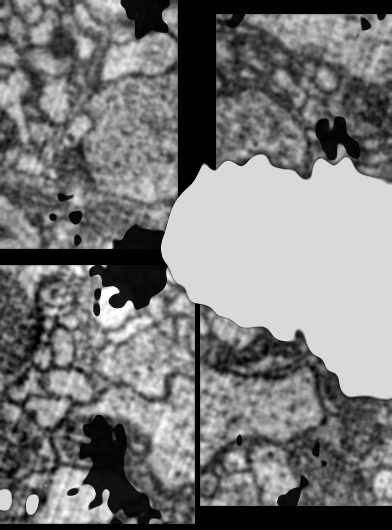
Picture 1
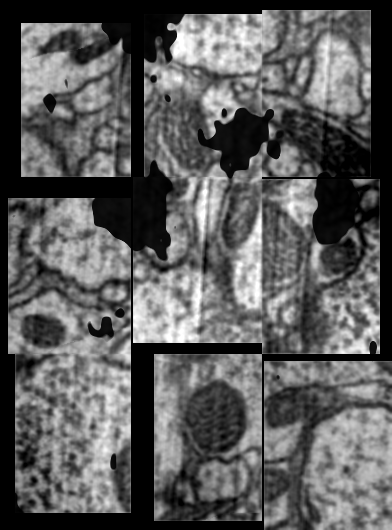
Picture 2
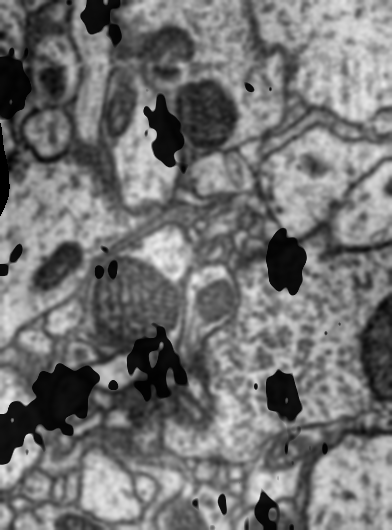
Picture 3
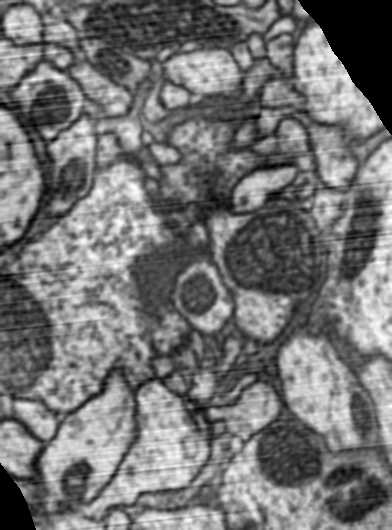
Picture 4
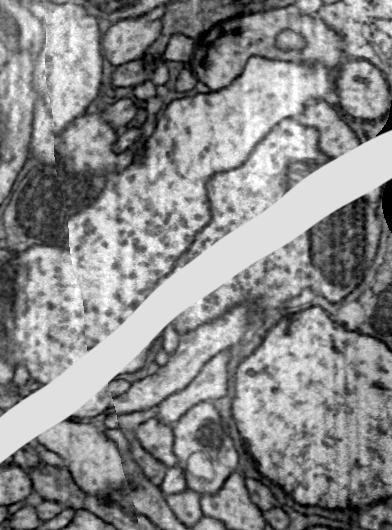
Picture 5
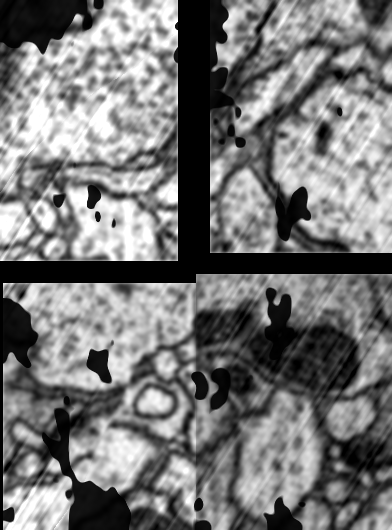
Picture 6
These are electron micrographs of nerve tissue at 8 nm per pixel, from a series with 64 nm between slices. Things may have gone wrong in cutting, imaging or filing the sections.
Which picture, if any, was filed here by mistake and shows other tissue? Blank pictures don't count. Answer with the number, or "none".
1

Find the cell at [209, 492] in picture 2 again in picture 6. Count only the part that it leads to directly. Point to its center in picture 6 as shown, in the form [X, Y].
[347, 418]

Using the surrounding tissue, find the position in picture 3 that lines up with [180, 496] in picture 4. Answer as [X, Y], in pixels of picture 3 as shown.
[316, 125]

